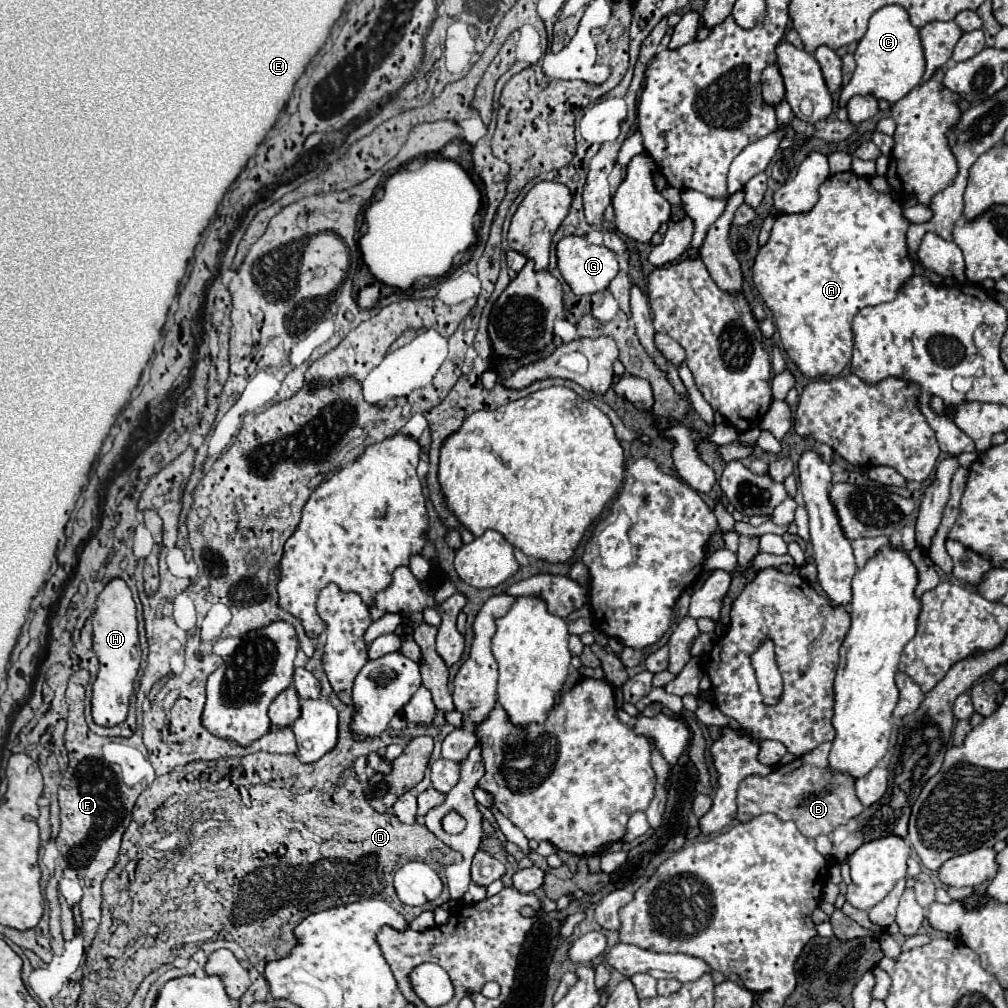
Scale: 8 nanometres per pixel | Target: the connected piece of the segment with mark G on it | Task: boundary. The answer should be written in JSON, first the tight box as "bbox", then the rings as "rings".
{"bbox":[556,235,618,295],"rings":[[[568,235],[558,241],[556,245],[556,257],[558,257],[558,269],[564,277],[564,281],[572,287],[576,295],[590,295],[604,291],[608,283],[618,274],[618,257],[604,245],[592,245],[584,237]]]}

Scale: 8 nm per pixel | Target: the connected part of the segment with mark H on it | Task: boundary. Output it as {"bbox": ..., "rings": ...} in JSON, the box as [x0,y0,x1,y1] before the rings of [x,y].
{"bbox":[92,579,140,727],"rings":[[[112,579],[96,599],[94,611],[94,651],[100,659],[100,671],[92,689],[92,717],[96,725],[114,727],[126,721],[134,679],[140,669],[138,621],[132,591],[124,579]]]}

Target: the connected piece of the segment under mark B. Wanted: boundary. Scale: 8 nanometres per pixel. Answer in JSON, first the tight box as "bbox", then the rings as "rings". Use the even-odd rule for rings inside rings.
{"bbox":[738,743,862,837],"rings":[[[822,743],[818,745],[814,751],[794,759],[788,765],[780,765],[778,769],[774,769],[770,775],[760,777],[760,775],[750,775],[746,777],[740,787],[738,787],[738,821],[746,823],[752,817],[760,815],[760,813],[774,813],[778,815],[778,819],[782,821],[794,821],[800,829],[802,835],[806,837],[816,837],[816,835],[828,835],[830,831],[834,831],[838,825],[846,823],[852,817],[858,817],[862,813],[862,803],[858,801],[856,793],[854,793],[854,779],[846,777],[842,773],[836,773],[828,767],[828,753],[830,753],[832,743]]]}

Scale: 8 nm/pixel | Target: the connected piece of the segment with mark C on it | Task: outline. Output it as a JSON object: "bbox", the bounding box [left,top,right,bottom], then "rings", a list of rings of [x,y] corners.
{"bbox":[838,5,924,107],"rings":[[[886,5],[870,17],[868,31],[858,43],[854,57],[856,71],[852,81],[842,89],[838,107],[844,107],[852,95],[874,95],[876,99],[896,103],[920,85],[924,75],[924,51],[918,29],[910,23],[906,9],[900,5]]]}

